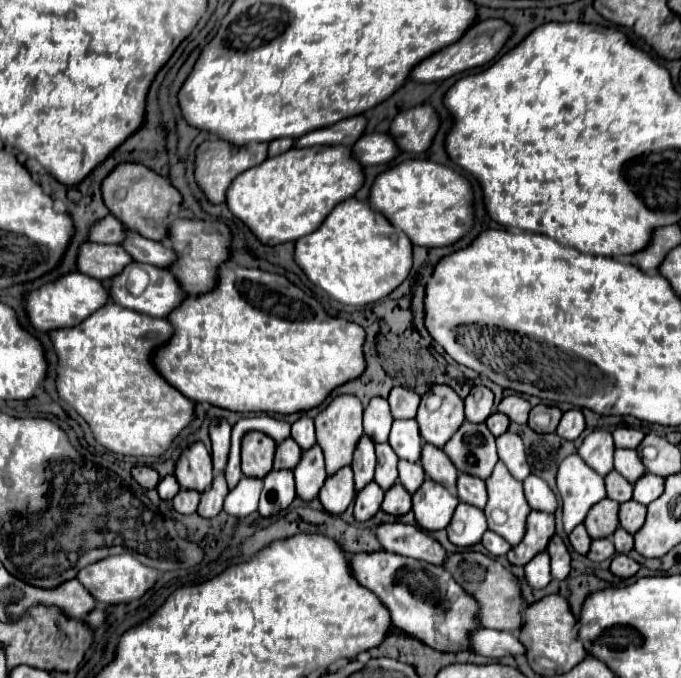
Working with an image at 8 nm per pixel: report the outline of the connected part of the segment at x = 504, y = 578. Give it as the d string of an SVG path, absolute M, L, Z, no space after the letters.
M453 552L447 554L443 568L453 576L453 580L457 584L463 586L463 590L467 594L471 594L475 598L475 602L479 604L477 610L477 622L483 628L495 628L495 630L509 630L509 632L517 632L521 626L521 614L523 614L523 600L519 594L519 582L517 578L503 568L495 558L489 558L481 552Z

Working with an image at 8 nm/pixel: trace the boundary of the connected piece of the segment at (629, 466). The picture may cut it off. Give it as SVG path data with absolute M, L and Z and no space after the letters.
M615 450L615 470L627 478L627 482L635 482L641 474L645 474L645 466L639 460L637 450Z

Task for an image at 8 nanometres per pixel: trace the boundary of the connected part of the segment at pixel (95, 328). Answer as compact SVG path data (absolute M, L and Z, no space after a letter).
M113 302L101 306L73 328L59 328L49 332L49 340L57 356L57 394L89 424L95 440L115 454L161 456L193 416L193 402L169 386L151 364L153 348L157 348L159 342L169 340L169 334L171 330L165 318L139 314Z

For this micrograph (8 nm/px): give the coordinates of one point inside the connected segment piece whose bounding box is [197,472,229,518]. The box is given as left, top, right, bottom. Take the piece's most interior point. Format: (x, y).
(211, 502)

